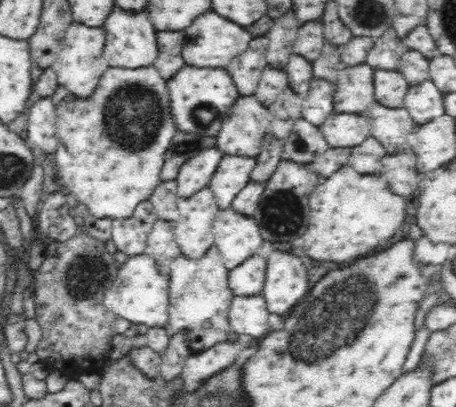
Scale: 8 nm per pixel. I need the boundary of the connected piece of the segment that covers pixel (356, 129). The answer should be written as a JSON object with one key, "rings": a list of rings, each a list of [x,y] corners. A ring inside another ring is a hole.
{"rings":[[[332,113],[320,131],[329,148],[352,148],[371,137],[369,120],[364,114]]]}

